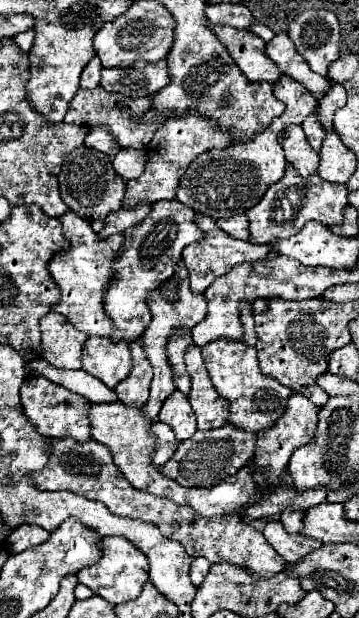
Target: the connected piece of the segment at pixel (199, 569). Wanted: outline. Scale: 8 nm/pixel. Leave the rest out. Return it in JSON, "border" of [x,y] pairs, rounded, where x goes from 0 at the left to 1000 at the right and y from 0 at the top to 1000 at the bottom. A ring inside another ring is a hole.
{"border":[[[538,903],[538,909],[532,909],[532,942],[543,948],[554,948],[565,942],[571,929],[582,926],[582,919],[588,919],[588,913],[582,913],[577,903]]]}

